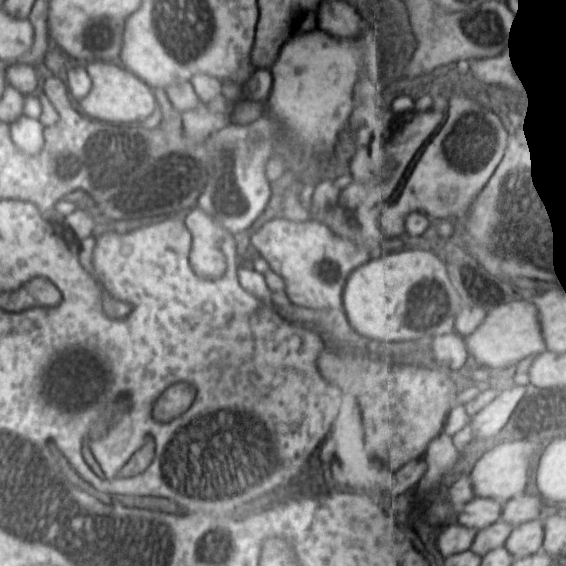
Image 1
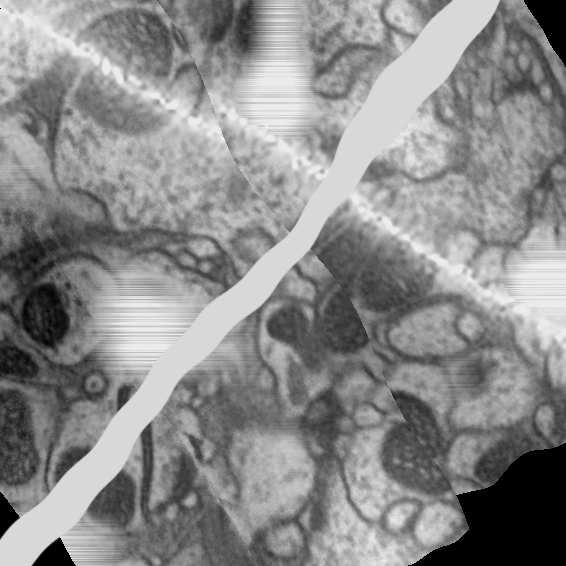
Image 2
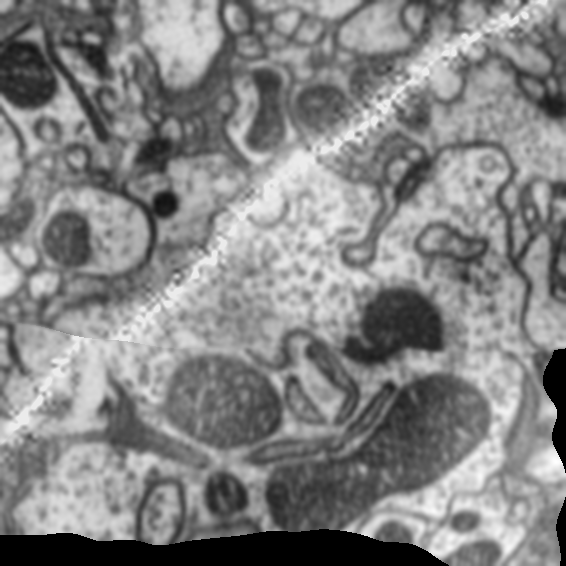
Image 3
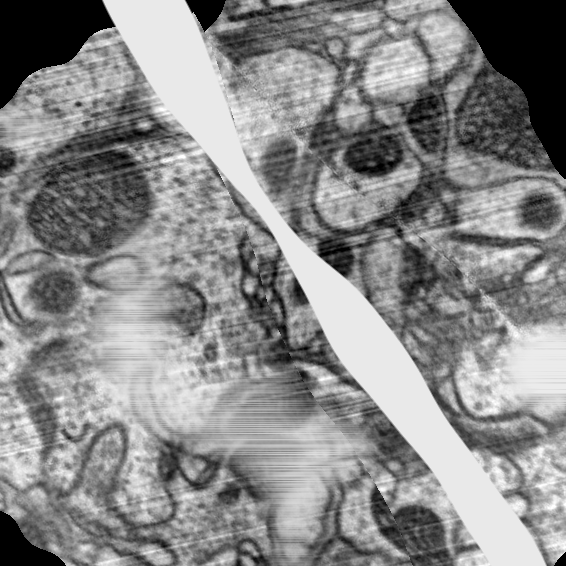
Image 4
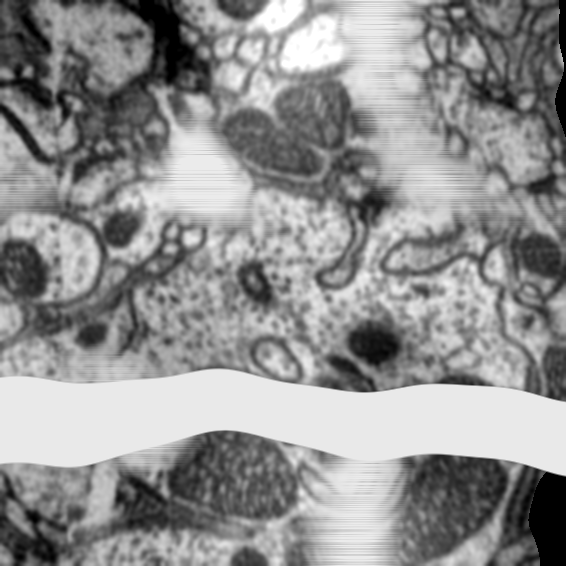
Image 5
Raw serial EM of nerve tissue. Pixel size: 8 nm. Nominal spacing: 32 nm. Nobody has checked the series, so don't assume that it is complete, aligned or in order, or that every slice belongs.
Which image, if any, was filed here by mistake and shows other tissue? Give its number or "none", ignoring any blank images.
none

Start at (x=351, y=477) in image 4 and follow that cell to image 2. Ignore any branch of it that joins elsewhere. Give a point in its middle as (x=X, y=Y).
(x=383, y=396)

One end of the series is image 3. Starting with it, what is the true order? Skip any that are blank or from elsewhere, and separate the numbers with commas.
3, 1, 2, 5, 4

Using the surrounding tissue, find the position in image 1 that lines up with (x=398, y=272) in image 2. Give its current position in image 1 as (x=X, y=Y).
(x=111, y=157)

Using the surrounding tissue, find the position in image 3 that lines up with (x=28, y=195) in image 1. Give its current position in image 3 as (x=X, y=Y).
(x=448, y=141)

